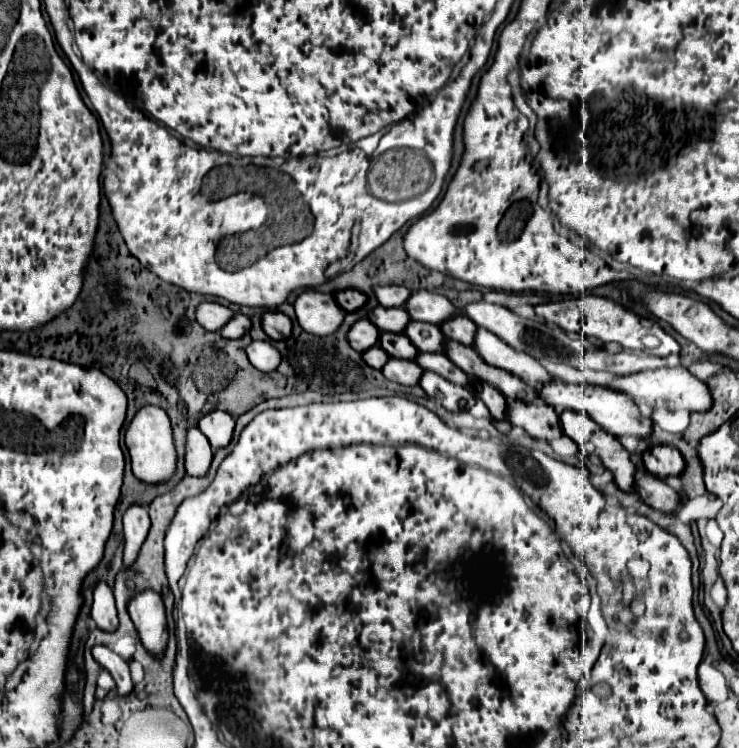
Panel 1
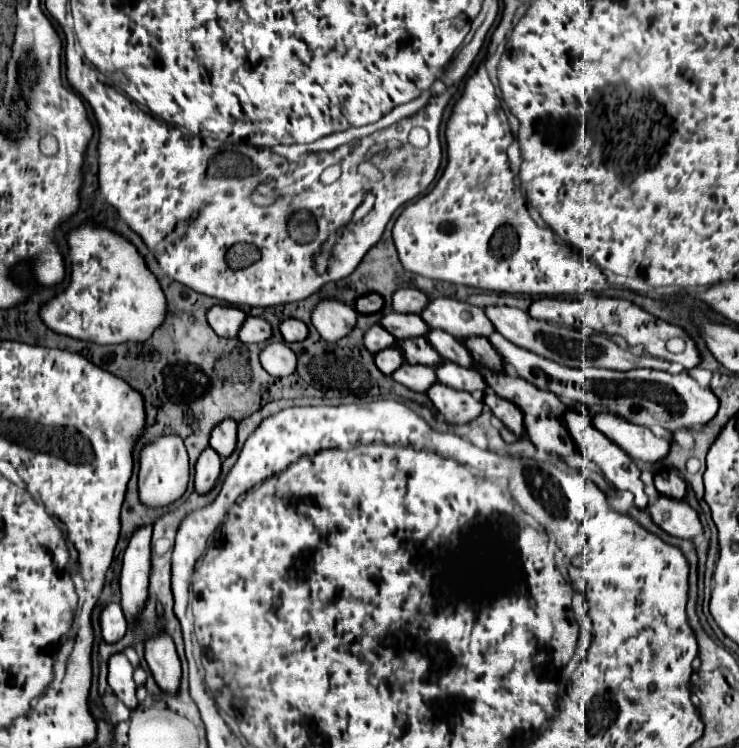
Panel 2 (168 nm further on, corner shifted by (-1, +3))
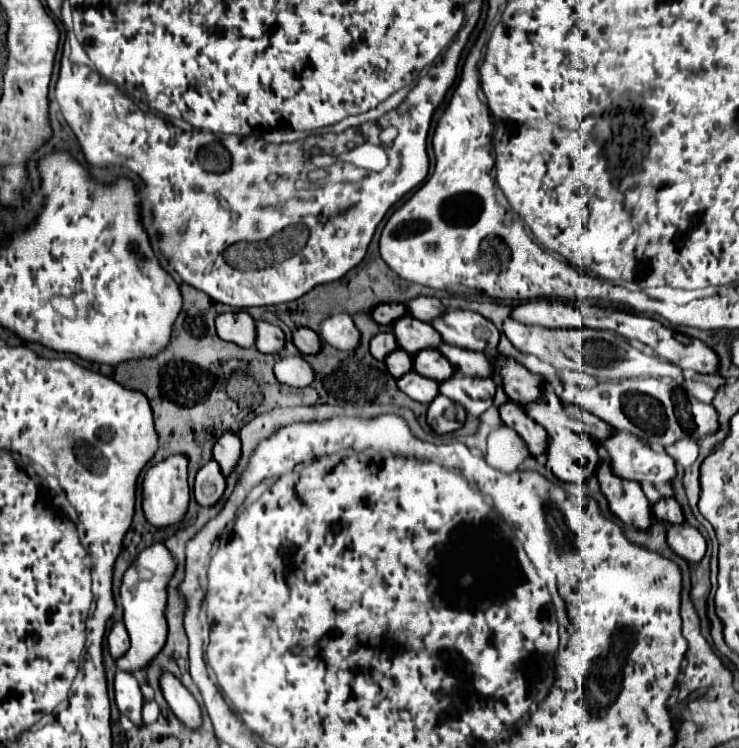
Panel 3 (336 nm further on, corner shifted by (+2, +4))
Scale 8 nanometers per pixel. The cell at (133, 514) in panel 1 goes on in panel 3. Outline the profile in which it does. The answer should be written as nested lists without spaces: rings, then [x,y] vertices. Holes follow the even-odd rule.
[[[161,542],[143,548],[131,566],[123,574],[123,582],[119,588],[119,598],[123,606],[123,622],[131,636],[131,648],[117,660],[119,670],[143,670],[153,656],[165,644],[165,586],[169,582],[169,574],[173,574],[173,558],[169,558],[169,550],[161,546]]]

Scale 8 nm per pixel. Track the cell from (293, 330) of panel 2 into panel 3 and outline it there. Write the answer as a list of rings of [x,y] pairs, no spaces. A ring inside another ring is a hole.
[[[297,328],[293,332],[293,344],[303,354],[315,354],[317,346],[319,346],[319,336],[311,328]]]

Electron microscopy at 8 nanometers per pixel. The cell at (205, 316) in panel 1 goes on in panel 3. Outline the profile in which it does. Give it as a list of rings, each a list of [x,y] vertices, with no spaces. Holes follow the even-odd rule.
[[[245,310],[217,316],[215,328],[221,340],[233,342],[241,348],[251,348],[255,344],[255,320]]]

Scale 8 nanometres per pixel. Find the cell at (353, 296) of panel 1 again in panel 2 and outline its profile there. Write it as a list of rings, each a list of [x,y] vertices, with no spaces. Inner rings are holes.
[[[370,293],[370,295],[364,295],[356,301],[356,309],[358,313],[378,313],[380,309],[384,307],[384,299],[376,293]]]

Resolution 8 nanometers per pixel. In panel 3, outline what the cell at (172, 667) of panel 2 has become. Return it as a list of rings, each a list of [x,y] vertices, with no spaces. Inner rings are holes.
[[[165,670],[159,676],[159,686],[161,686],[161,692],[163,692],[169,708],[173,710],[173,714],[181,722],[185,722],[189,728],[197,728],[201,724],[199,704],[189,694],[189,690],[179,682],[179,678],[175,678],[171,672]]]

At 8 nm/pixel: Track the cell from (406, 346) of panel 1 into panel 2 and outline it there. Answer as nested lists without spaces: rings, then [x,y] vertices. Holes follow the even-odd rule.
[[[416,337],[416,339],[406,339],[406,341],[398,341],[396,343],[406,361],[410,365],[428,365],[428,367],[436,367],[436,363],[440,363],[440,355],[436,353],[436,349],[432,349],[432,345],[428,343],[426,337]]]

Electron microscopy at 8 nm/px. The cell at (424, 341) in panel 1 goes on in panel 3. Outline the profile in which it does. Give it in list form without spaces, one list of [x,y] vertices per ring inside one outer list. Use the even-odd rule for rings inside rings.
[[[447,342],[439,344],[439,350],[441,354],[445,354],[455,370],[461,370],[463,374],[481,374],[481,378],[489,376],[489,358],[485,352],[457,348]]]

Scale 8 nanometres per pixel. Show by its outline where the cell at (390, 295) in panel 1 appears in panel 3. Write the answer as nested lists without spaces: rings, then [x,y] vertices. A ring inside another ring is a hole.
[[[417,296],[417,298],[409,300],[405,306],[413,318],[419,318],[423,322],[431,322],[433,318],[437,318],[439,314],[445,312],[439,298],[431,298],[431,296]]]

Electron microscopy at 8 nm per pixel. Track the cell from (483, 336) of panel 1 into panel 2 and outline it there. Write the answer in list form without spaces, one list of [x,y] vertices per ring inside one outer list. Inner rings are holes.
[[[492,333],[488,339],[502,355],[504,363],[516,367],[522,379],[528,379],[528,383],[540,389],[552,391],[558,397],[578,401],[584,407],[588,407],[592,413],[614,413],[634,425],[642,425],[642,427],[660,425],[662,429],[676,433],[678,429],[700,431],[718,411],[716,395],[708,387],[700,387],[686,371],[678,375],[670,375],[666,371],[654,371],[654,369],[632,369],[622,373],[622,371],[592,367],[592,377],[588,379],[584,371],[558,365],[532,351],[520,349],[508,339],[504,339],[500,333]]]

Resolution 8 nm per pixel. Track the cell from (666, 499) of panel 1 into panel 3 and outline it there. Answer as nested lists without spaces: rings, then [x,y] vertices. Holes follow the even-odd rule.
[[[687,522],[667,526],[667,544],[687,562],[699,562],[707,550],[701,532],[695,526],[689,526]]]

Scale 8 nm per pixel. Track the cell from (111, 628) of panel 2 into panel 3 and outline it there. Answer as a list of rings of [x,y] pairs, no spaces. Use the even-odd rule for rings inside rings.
[[[115,622],[111,626],[111,632],[107,636],[107,644],[109,644],[109,652],[113,658],[119,658],[123,654],[123,650],[129,648],[129,634],[127,634],[123,622]]]

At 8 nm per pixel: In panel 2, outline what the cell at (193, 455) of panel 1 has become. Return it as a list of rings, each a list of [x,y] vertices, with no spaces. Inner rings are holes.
[[[210,447],[200,455],[198,463],[196,463],[196,491],[198,493],[208,493],[214,489],[218,477],[220,477],[220,469],[222,469],[222,461],[220,455],[216,451],[212,451]]]

